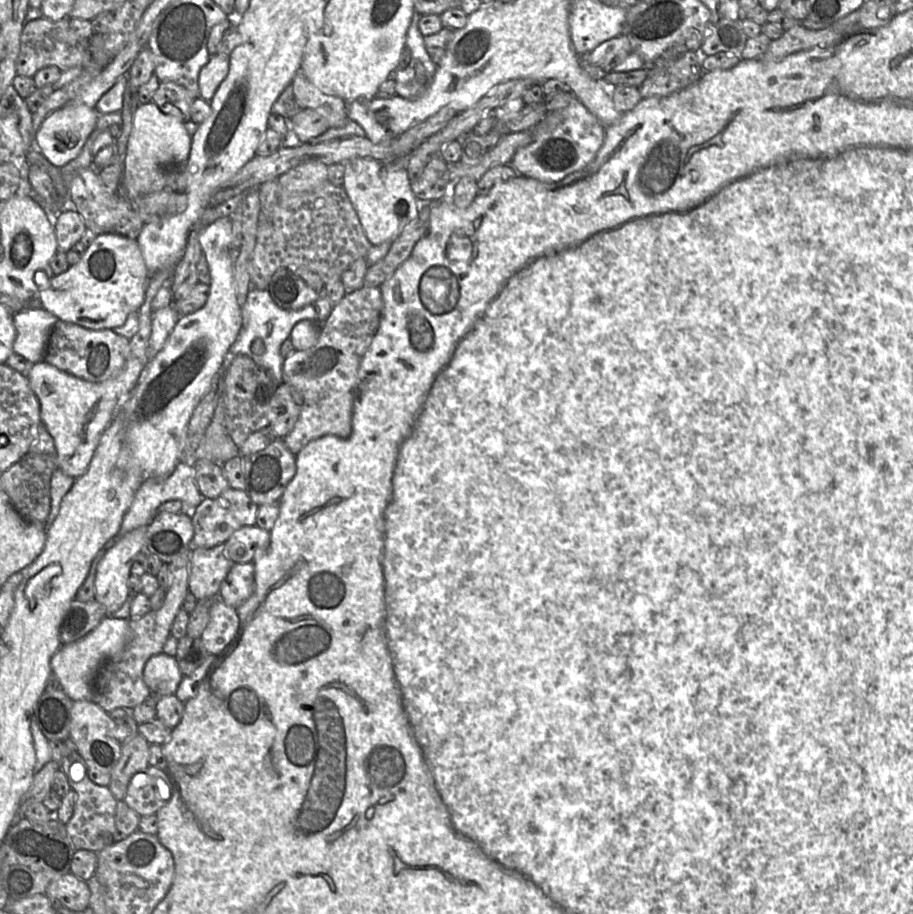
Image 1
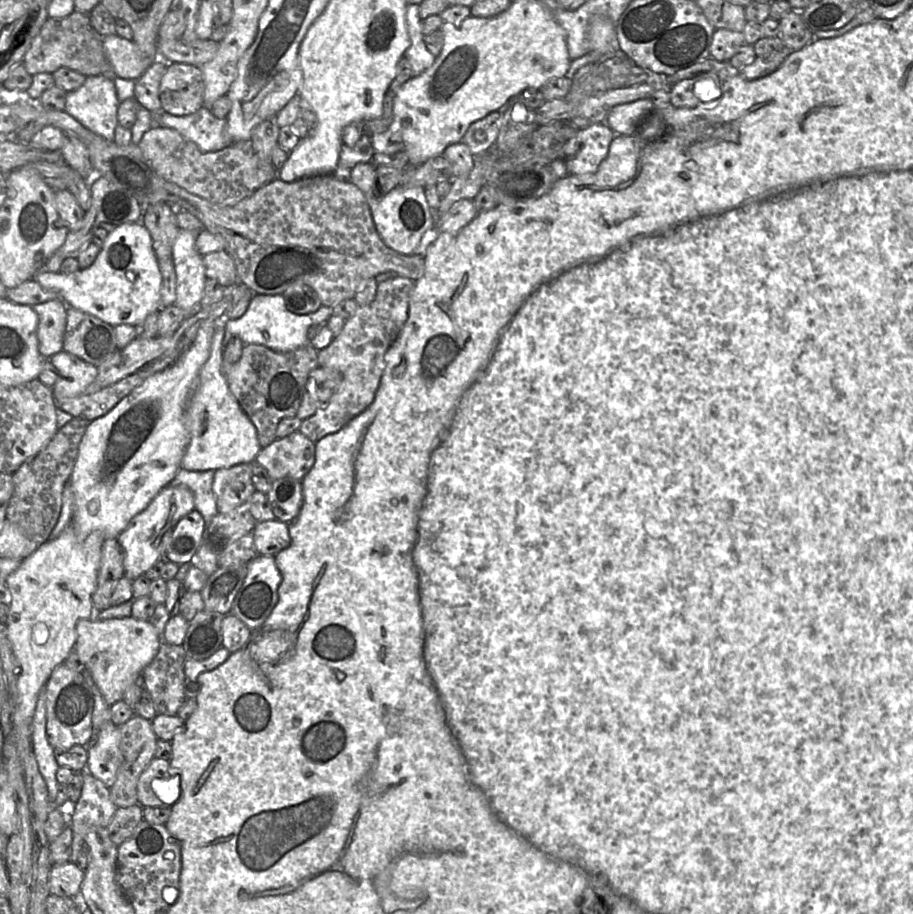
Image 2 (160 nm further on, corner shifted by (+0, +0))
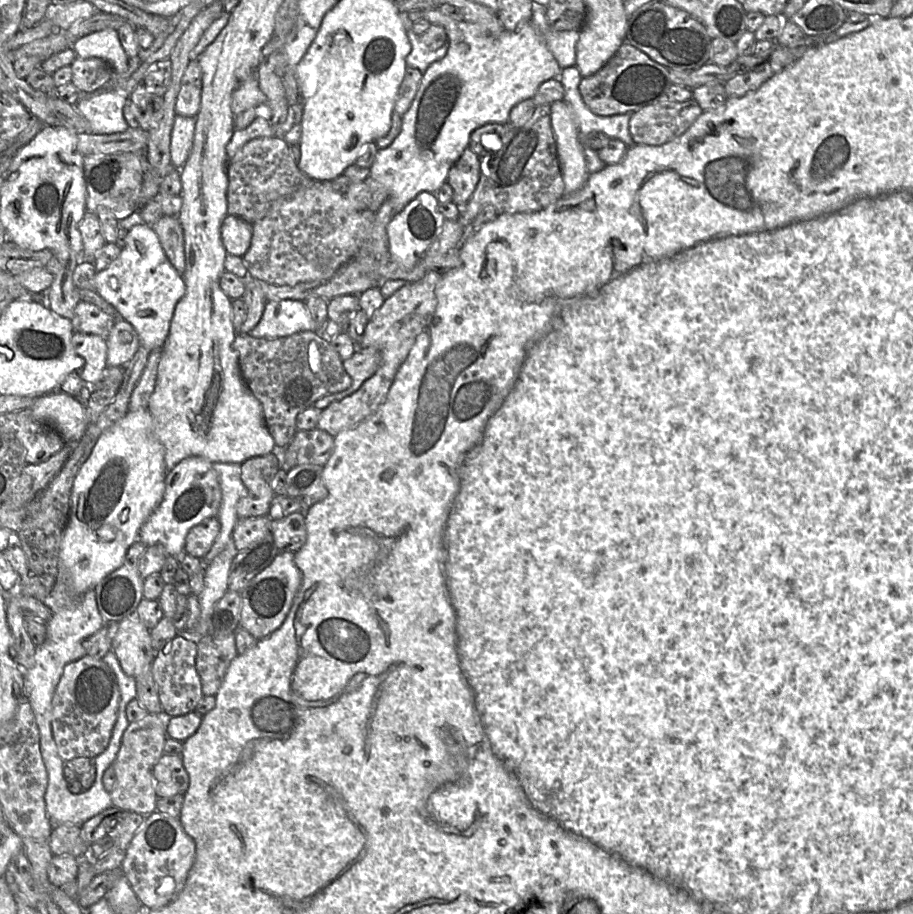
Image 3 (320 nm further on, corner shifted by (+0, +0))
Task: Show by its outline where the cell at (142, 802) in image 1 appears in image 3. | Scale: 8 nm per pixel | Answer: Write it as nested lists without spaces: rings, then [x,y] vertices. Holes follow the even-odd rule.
[[[163,754],[152,769],[155,792],[159,798],[185,794],[189,775],[181,755]]]

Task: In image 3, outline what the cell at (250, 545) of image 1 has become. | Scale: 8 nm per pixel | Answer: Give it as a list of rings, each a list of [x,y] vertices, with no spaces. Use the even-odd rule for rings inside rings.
[[[306,511],[272,520],[270,533],[279,552],[297,552],[307,540]]]

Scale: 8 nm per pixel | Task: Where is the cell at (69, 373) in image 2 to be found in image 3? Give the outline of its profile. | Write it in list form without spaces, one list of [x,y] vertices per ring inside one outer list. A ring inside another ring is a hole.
[[[75,332],[73,348],[85,360],[80,376],[87,384],[96,384],[103,379],[107,367],[107,340],[91,334]]]

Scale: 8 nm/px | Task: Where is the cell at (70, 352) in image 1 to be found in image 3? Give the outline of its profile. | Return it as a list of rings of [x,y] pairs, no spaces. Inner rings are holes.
[[[79,301],[73,310],[71,323],[75,332],[97,335],[107,340],[115,319],[97,306]]]

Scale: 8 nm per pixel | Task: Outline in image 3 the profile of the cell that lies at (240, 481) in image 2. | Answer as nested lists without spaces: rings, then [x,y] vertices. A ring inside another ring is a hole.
[[[277,451],[252,457],[241,464],[241,479],[247,495],[236,504],[238,518],[267,515],[274,493],[272,481],[280,469]]]

